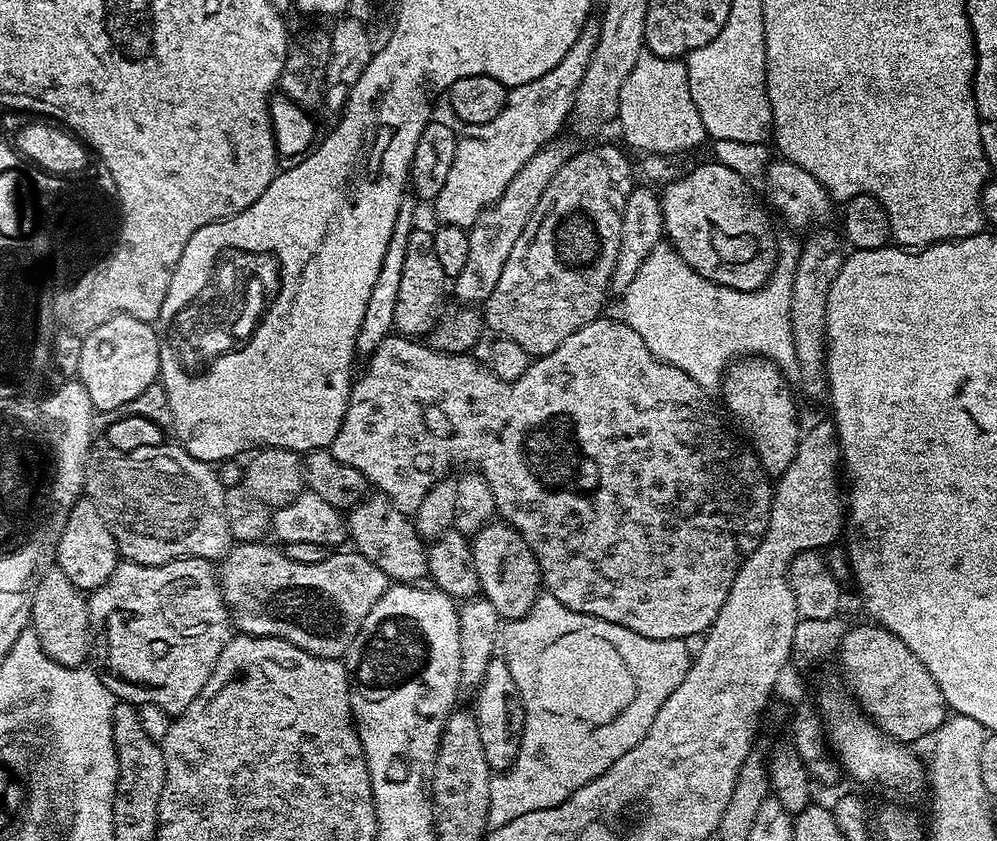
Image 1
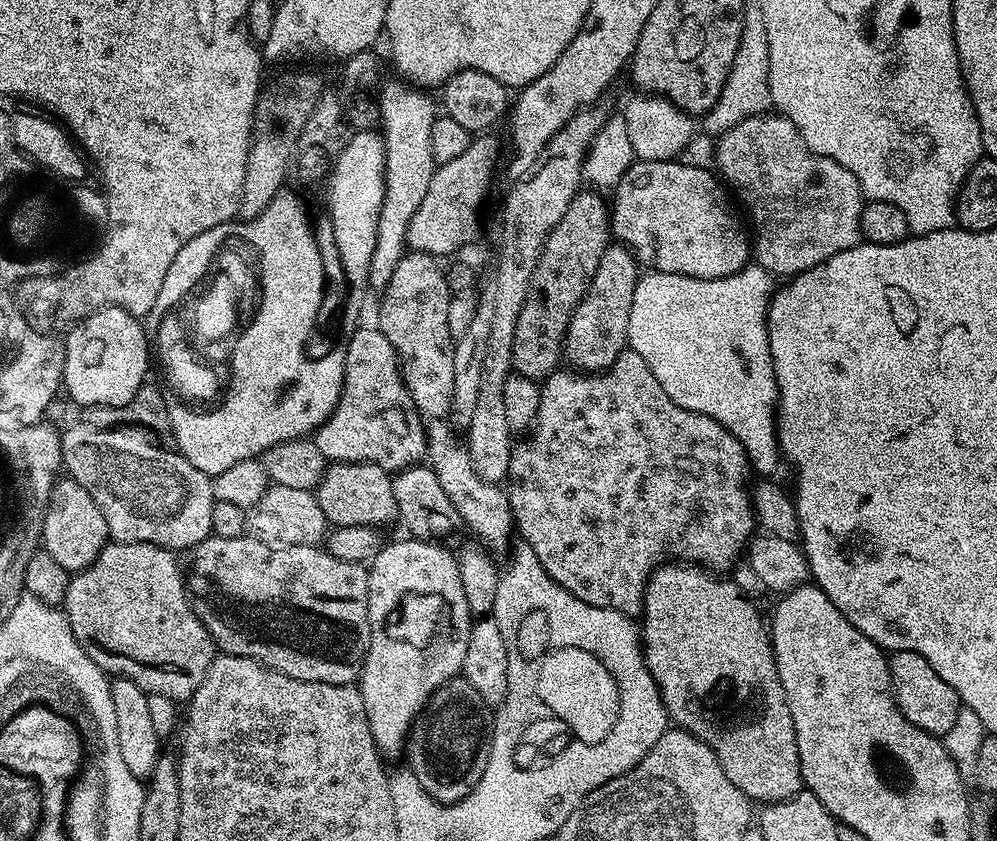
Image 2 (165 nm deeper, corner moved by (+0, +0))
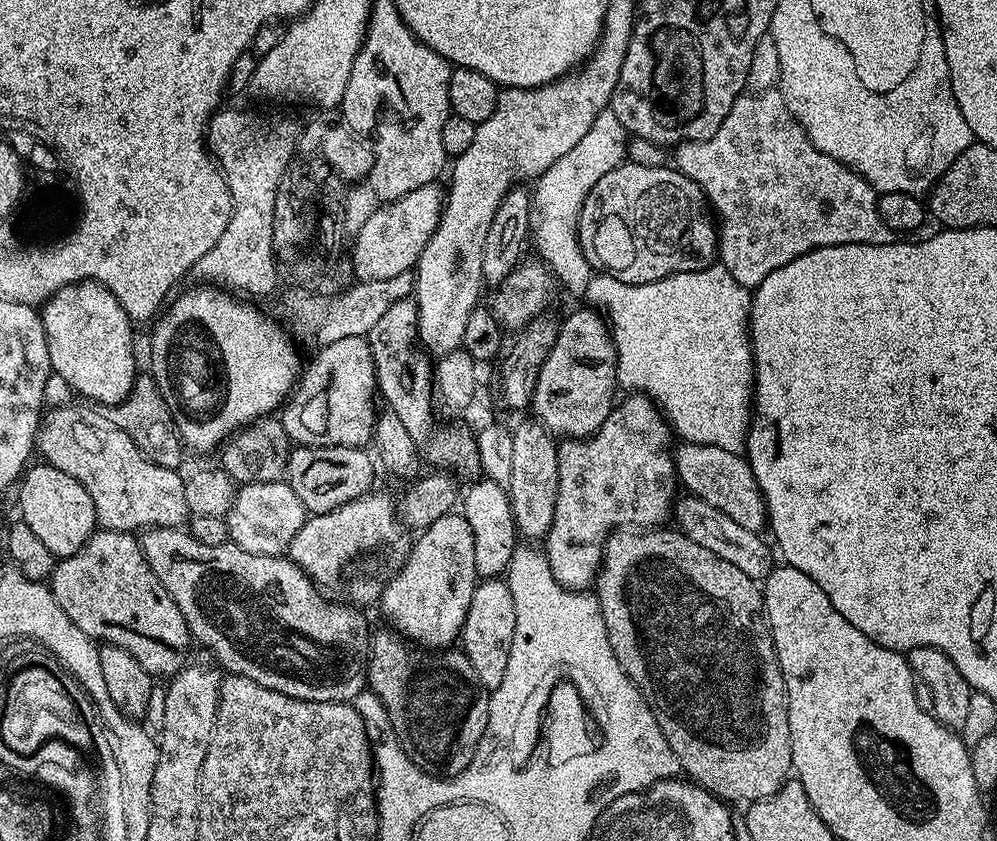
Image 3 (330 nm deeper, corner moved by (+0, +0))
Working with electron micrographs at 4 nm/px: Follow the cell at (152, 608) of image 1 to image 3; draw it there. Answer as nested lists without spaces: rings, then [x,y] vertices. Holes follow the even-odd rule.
[[[97,530],[93,532],[73,556],[57,559],[50,577],[50,587],[58,606],[66,610],[66,618],[82,630],[92,640],[100,644],[122,646],[122,650],[130,650],[138,662],[142,662],[142,670],[146,670],[153,678],[171,678],[189,663],[188,647],[193,647],[192,635],[188,632],[186,618],[182,618],[182,610],[174,606],[174,598],[158,582],[154,570],[140,549],[140,541],[130,532],[110,532]]]

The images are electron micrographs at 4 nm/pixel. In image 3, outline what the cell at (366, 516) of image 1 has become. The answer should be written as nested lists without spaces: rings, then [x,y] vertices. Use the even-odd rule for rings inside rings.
[[[296,446],[288,453],[288,470],[286,473],[286,482],[294,490],[294,494],[298,494],[298,498],[302,498],[302,506],[312,514],[319,514],[322,512],[329,512],[338,506],[342,506],[346,502],[354,502],[354,498],[359,496],[367,496],[369,492],[373,491],[374,484],[372,484],[372,464],[374,468],[374,460],[371,455],[367,456],[367,451],[364,448],[347,448],[346,446],[326,446],[325,448],[306,448],[303,446]]]

